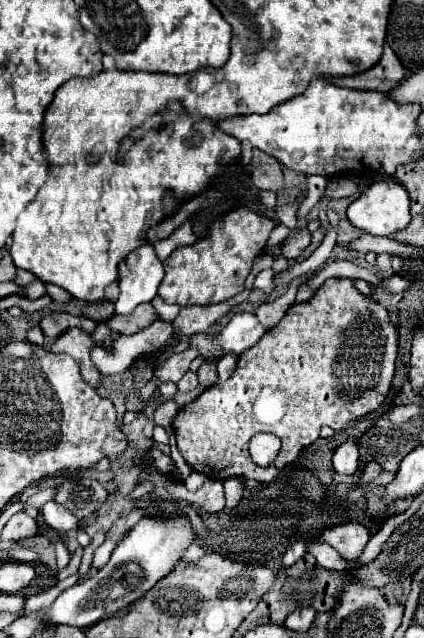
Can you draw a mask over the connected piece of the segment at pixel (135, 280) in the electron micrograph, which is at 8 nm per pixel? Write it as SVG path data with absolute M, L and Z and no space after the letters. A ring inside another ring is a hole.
M150 243L130 252L126 264L130 274L120 280L120 296L116 300L118 314L130 314L138 304L150 302L165 275L163 263L156 258Z

